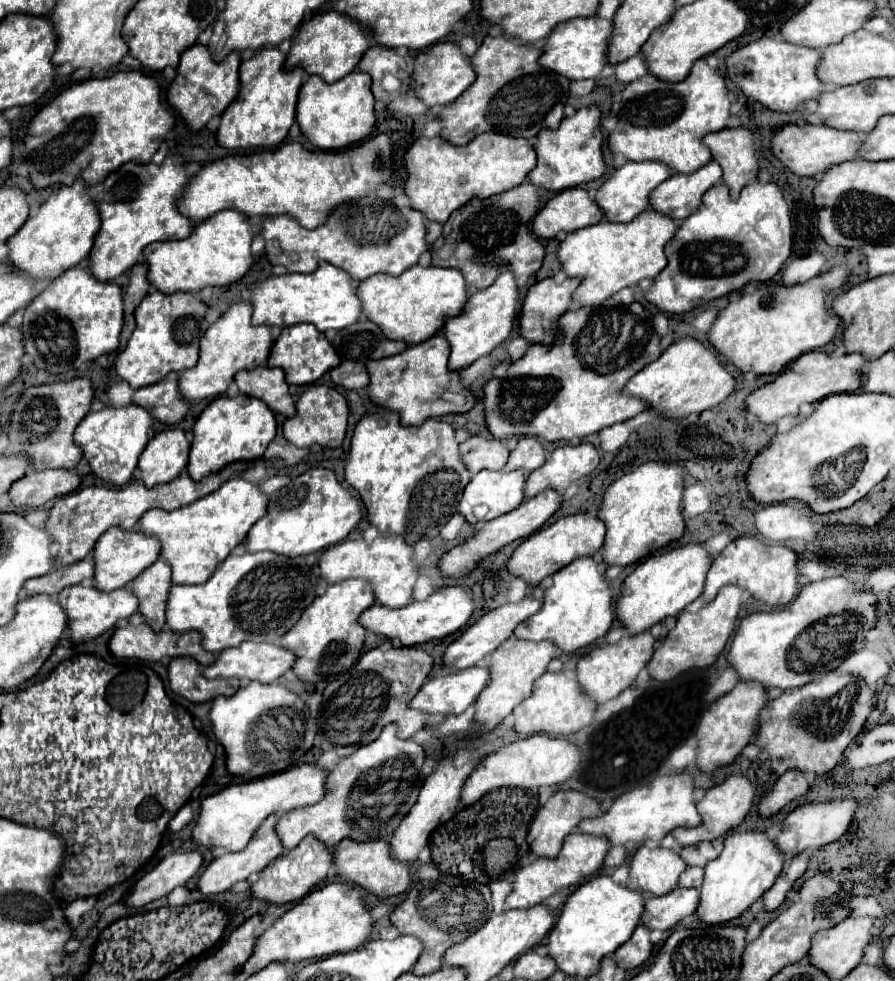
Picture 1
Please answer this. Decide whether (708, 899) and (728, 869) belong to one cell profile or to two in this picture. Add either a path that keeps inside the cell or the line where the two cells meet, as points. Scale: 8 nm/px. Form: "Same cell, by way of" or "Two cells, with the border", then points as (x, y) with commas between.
Same cell, by way of (711, 895), (720, 889)

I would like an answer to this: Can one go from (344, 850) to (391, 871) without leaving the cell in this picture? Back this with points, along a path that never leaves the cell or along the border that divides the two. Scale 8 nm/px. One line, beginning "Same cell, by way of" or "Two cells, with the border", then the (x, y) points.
Same cell, by way of (360, 861), (368, 867)

